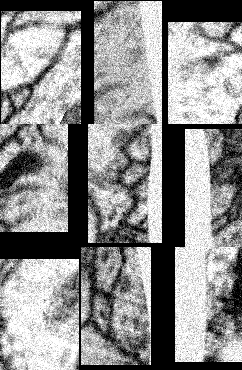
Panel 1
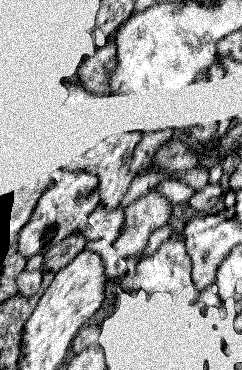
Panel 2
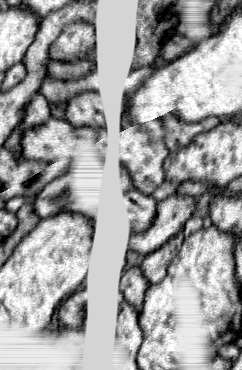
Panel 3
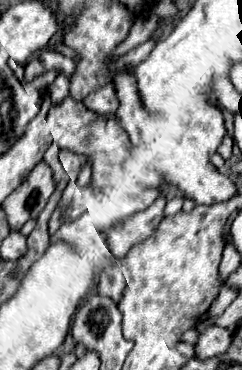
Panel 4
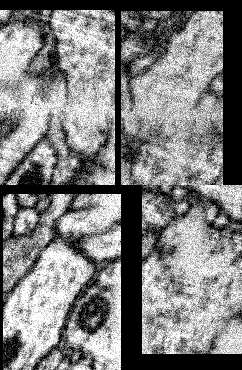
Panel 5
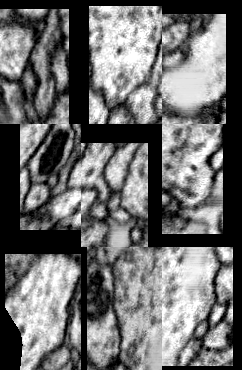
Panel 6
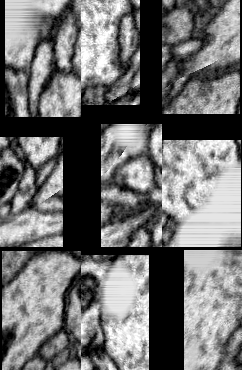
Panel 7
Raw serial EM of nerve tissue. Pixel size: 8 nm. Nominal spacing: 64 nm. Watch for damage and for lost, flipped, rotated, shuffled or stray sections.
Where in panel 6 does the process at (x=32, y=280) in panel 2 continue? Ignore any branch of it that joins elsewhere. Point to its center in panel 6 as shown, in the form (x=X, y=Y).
(x=38, y=195)

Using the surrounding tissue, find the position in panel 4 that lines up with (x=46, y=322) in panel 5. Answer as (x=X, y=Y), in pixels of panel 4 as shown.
(x=45, y=323)

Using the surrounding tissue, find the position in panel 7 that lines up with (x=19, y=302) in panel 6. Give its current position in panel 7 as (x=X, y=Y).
(x=18, y=290)

